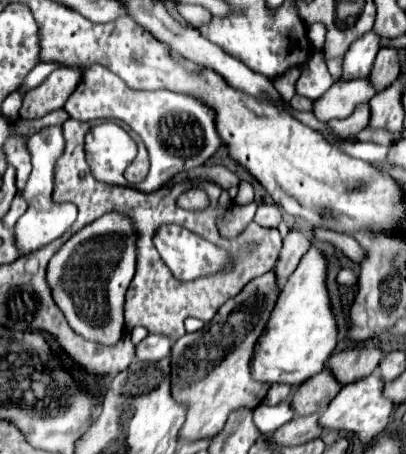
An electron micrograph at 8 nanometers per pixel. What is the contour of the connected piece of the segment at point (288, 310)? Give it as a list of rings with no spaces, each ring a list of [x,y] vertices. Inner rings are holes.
[[[312,247],[300,261],[298,269],[280,289],[276,305],[266,323],[264,335],[258,339],[252,359],[252,379],[260,383],[302,385],[312,375],[326,367],[326,359],[336,347],[336,321],[330,311],[330,297],[326,289],[326,259]]]

